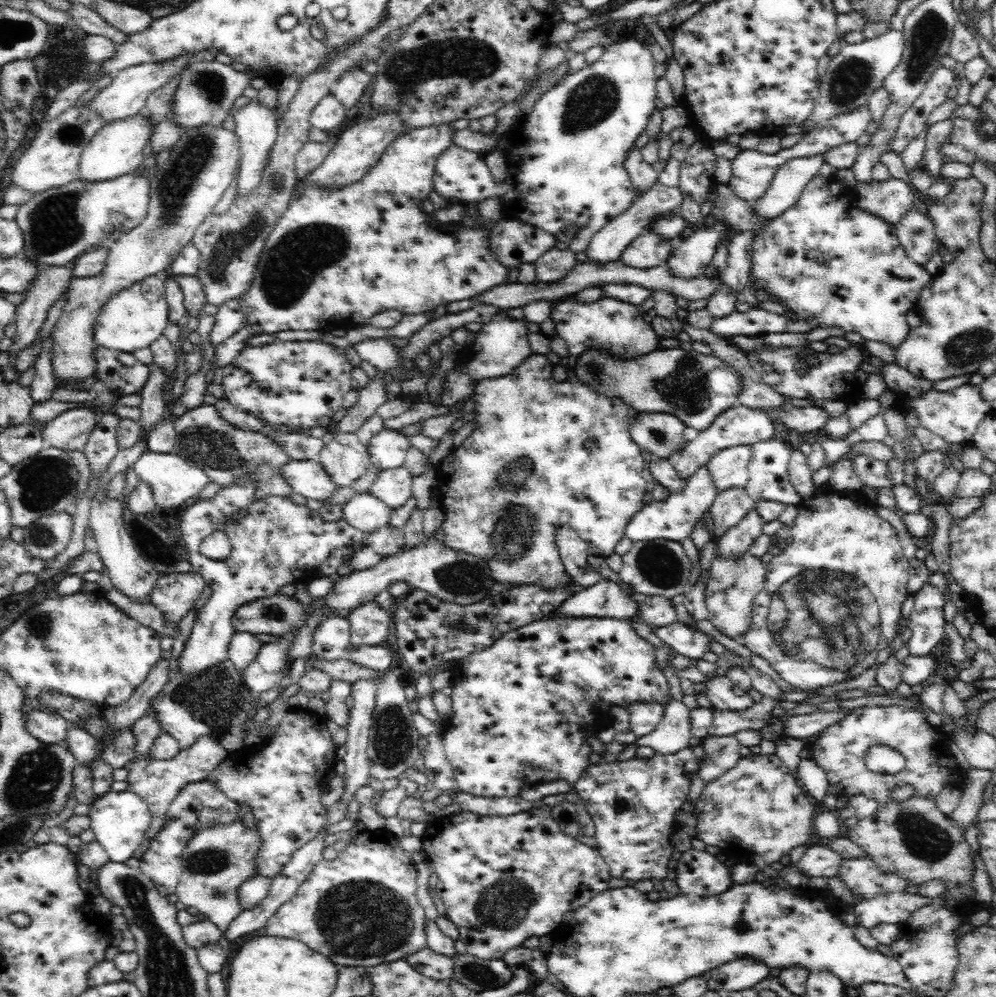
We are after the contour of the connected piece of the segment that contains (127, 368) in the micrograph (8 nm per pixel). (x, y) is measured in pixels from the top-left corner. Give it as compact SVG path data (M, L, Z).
M97 344L93 356L94 372L90 377L114 396L138 393L148 380L151 367L138 362L132 353L104 349Z

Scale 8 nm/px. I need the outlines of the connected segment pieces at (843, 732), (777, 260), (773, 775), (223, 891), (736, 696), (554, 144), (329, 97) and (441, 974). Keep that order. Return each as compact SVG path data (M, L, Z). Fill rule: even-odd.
M871 705L854 708L854 710L845 714L838 722L824 729L808 748L813 751L812 760L824 770L827 776L830 788L837 794L844 794L847 797L857 794L863 794L876 801L879 806L887 805L896 801L891 797L892 792L901 786L910 786L913 790L912 797L936 800L937 796L945 788L962 789L963 776L958 766L957 759L951 750L951 744L954 742L953 736L945 732L937 731L935 726L927 722L927 716L914 708L906 708L902 705ZM872 746L888 746L896 750L906 760L906 768L903 772L894 775L877 774L868 771L866 767L866 752Z
M816 175L805 187L796 202L792 207L788 208L783 214L777 218L767 220L763 230L754 233L753 242L751 244L751 272L754 277L751 290L757 293L758 290L766 291L768 299L777 301L785 308L785 313L792 316L794 319L812 323L812 329L820 328L835 328L842 329L842 333L855 332L862 336L864 340L883 342L896 349L909 334L909 327L906 323L906 314L914 310L918 304L919 298L922 296L923 290L933 281L933 276L926 271L922 265L918 265L906 255L904 248L900 245L897 238L897 226L886 221L878 215L872 215L868 211L864 211L860 206L852 206L852 202L838 202L836 198L842 196L842 186L832 182L832 176L824 177Z
M760 753L741 758L731 770L706 782L692 805L690 813L696 817L696 835L693 839L704 842L706 846L720 847L722 842L734 844L736 848L742 848L748 856L752 856L752 864L759 868L760 877L774 878L778 888L793 889L769 864L779 862L782 856L788 855L796 846L810 844L810 836L814 833L812 816L817 805L776 754Z
M234 822L230 826L218 828L204 828L194 834L182 853L183 870L178 878L175 894L182 904L193 906L200 913L208 916L218 929L220 938L218 943L225 949L231 943L225 932L230 923L239 913L236 890L246 878L258 875L254 871L254 854L258 852L259 836L255 828L246 830L242 822Z
M727 676L708 678L704 684L704 694L712 701L713 708L722 711L744 711L753 705L749 692L738 688Z
M629 38L628 40L620 41L619 43L614 43L610 45L604 54L591 65L587 65L576 73L566 75L562 82L559 82L556 86L544 92L541 97L536 101L532 112L529 114L530 118L526 120L526 126L522 126L522 146L524 146L524 154L522 154L522 160L516 164L516 166L511 165L509 167L509 177L505 183L497 184L492 179L488 171L488 166L484 162L484 158L479 156L478 152L472 152L471 150L466 150L465 148L460 148L454 143L450 146L446 146L446 150L442 150L442 154L438 154L436 162L434 162L434 174L432 174L432 191L438 193L440 197L447 199L449 201L462 202L463 204L468 204L470 202L486 201L487 198L498 198L502 204L503 209L503 219L519 221L528 225L536 226L536 228L544 230L549 234L552 234L556 238L556 241L562 242L568 245L567 249L572 253L581 253L588 247L589 241L592 236L608 225L616 216L626 212L627 208L633 204L634 189L635 186L630 182L630 177L626 174L626 169L624 169L624 156L626 152L632 148L632 144L638 143L638 134L642 134L648 124L648 118L650 118L650 112L656 107L656 82L658 76L654 72L654 67L658 62L653 59L653 52L651 47L646 46L644 42L640 42L637 39ZM574 224L578 226L578 234L576 238L567 238L562 232L562 228L566 225Z
M328 92L312 108L309 123L314 128L324 132L334 130L334 128L340 128L342 122L344 122L344 118L346 118L346 110L347 108L340 104L340 101L335 95Z
M428 946L420 948L418 952L412 952L402 959L419 974L434 980L448 981L454 971L452 957L434 952Z

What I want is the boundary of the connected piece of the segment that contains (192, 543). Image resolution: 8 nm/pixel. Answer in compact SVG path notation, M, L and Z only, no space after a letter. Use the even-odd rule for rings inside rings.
M244 473L240 486L230 486L220 490L213 499L195 500L181 510L182 540L188 549L188 556L192 571L201 574L206 584L212 588L212 595L200 608L192 626L189 637L178 657L177 671L181 677L190 677L229 658L228 647L232 635L235 633L230 616L238 606L252 602L257 598L264 598L278 593L284 584L296 584L305 580L331 556L332 552L342 547L358 547L365 540L365 532L354 528L346 519L341 518L333 523L325 522L318 511L311 511L306 505L296 505L287 497L270 496L270 498L256 499L255 486ZM214 530L223 530L230 539L231 553L226 560L212 560L206 558L199 550L201 542Z

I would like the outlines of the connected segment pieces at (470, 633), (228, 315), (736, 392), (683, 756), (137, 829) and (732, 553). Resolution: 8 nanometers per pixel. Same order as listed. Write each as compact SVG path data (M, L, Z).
M514 585L506 592L487 596L478 602L458 604L444 602L433 594L413 589L398 599L391 609L398 650L414 674L426 672L446 660L461 660L474 651L484 650L506 633L539 618L544 619L552 608L560 606L573 591L570 587L548 591L540 586Z
M232 298L229 301L224 302L218 307L218 311L214 314L214 324L210 330L210 345L214 349L225 342L232 334L242 328L246 320L246 315L244 315L244 309L242 305L238 302L238 299Z
M660 348L656 351L626 358L608 355L600 349L584 350L572 365L572 373L582 384L604 397L622 400L636 414L662 413L678 417L684 426L706 430L710 422L738 402L742 390L741 374L716 356L704 356L682 348Z
M700 745L687 747L673 754L655 754L648 759L640 759L628 753L614 763L589 765L574 782L572 790L586 807L592 822L596 825L596 850L600 853L606 865L610 878L622 878L631 883L645 880L664 880L668 874L668 862L672 859L674 849L669 838L678 826L672 819L672 814L686 800L690 780L688 776L699 773L704 759Z
M132 791L100 793L89 811L91 829L106 851L112 862L126 862L132 858L140 842L146 838L146 832L151 824L151 814L146 801Z
M756 509L748 511L748 514L731 526L721 537L716 540L715 554L718 557L739 559L748 553L750 545L763 533L763 524Z

